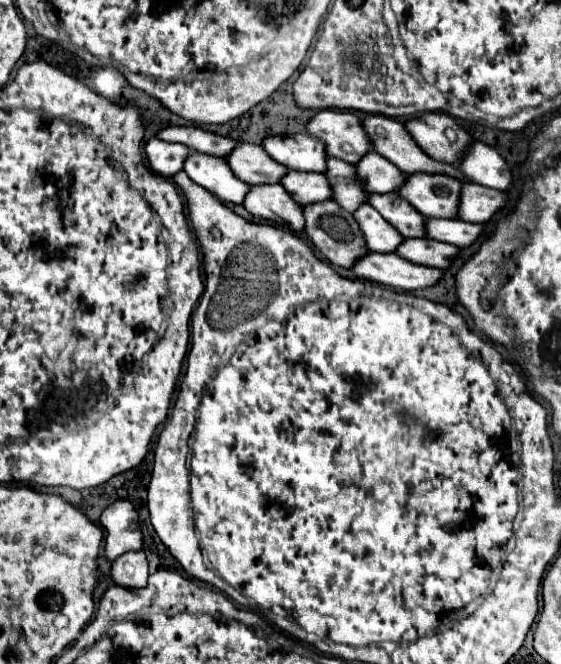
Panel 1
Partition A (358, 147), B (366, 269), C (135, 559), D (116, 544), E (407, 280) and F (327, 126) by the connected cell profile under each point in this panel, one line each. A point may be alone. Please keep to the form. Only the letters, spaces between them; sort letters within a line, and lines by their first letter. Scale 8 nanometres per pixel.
A F
B E
C
D

